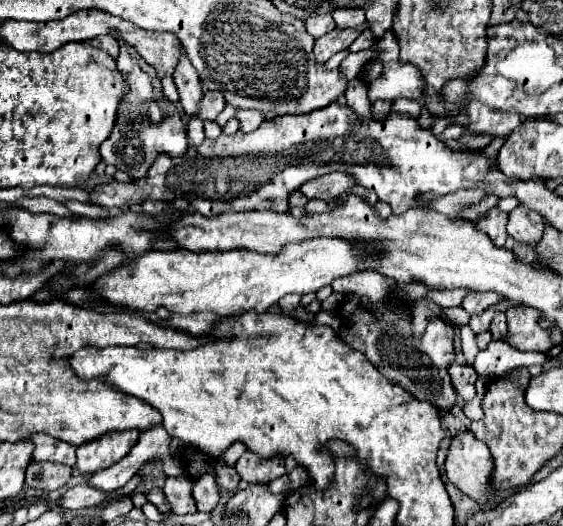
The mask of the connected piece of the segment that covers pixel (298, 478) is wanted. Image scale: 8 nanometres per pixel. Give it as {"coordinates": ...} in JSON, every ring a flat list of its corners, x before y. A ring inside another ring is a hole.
{"coordinates":[[297,465,297,467,289,474,284,474,283,476,271,481,269,483,269,490,273,494,279,494,285,489,297,490,308,484,309,473,307,469]]}

